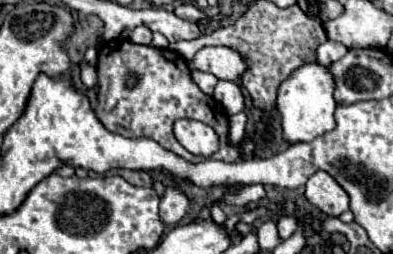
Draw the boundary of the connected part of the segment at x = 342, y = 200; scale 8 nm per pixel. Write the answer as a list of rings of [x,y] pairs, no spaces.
[[[316,171],[308,179],[306,197],[314,207],[330,217],[338,217],[340,213],[348,211],[350,205],[350,197],[346,195],[346,191],[326,171]]]

